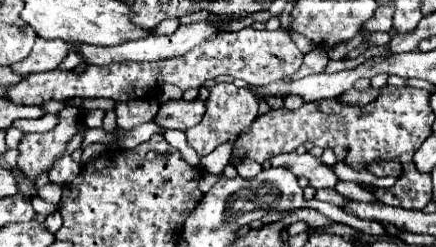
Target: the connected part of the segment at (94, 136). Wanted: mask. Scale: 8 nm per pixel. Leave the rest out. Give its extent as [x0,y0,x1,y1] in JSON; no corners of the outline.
[82,129,116,151]

